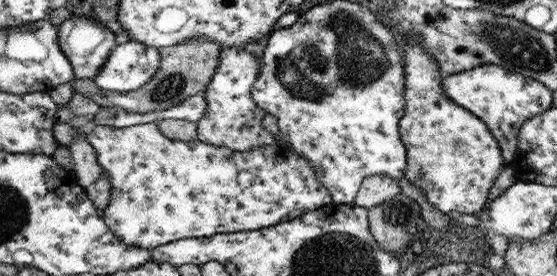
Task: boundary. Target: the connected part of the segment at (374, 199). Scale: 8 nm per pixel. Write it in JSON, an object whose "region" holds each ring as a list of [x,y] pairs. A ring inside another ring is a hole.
{"region":[[[373,175],[363,180],[353,205],[369,209],[401,194],[398,181],[389,175]]]}

